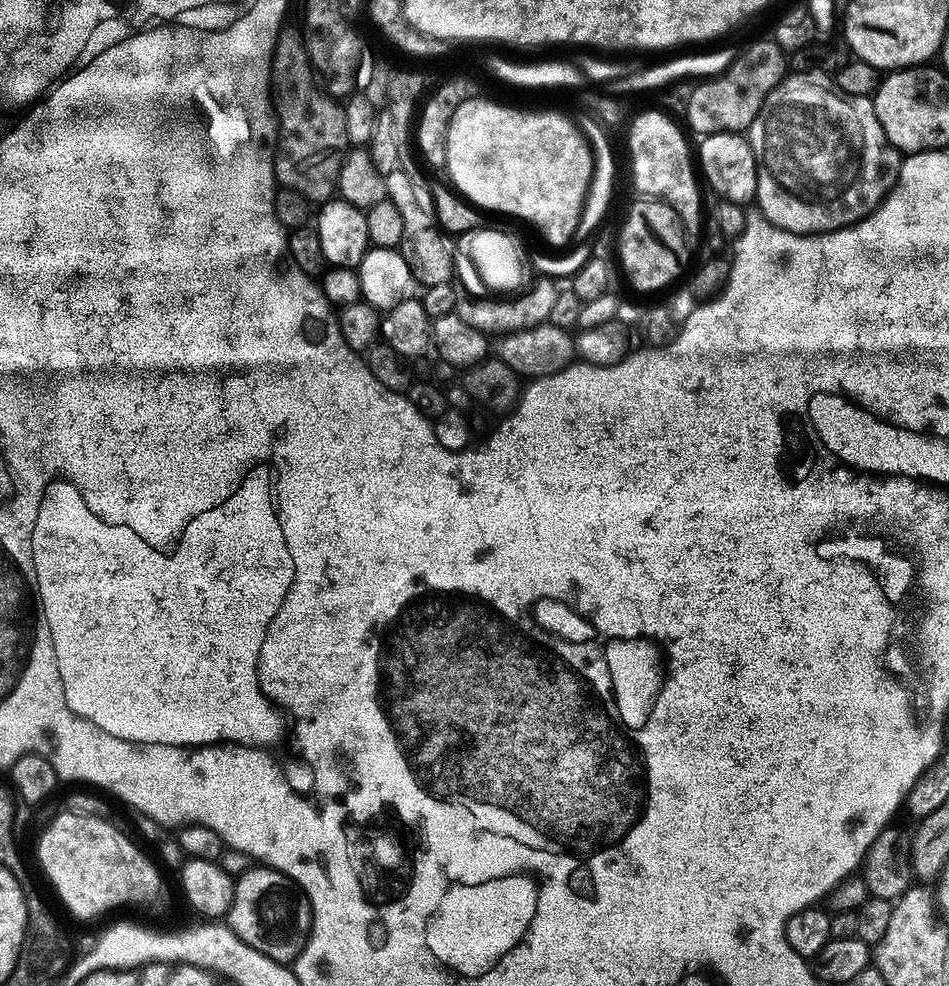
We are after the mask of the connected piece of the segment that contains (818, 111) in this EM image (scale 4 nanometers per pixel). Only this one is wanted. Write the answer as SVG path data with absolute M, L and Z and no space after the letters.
M792 74L784 79L776 89L766 98L758 118L750 129L750 143L756 155L756 173L758 174L758 186L756 187L755 203L760 204L759 215L768 219L774 226L778 226L787 232L793 232L799 236L820 236L823 232L836 232L840 228L849 228L851 224L857 224L864 220L879 208L880 203L887 200L889 192L896 185L900 177L901 153L886 138L882 130L882 122L878 122L878 114L874 114L874 106L871 99L866 96L845 96L843 92L836 91L835 87L819 84L819 79L809 78L804 74Z

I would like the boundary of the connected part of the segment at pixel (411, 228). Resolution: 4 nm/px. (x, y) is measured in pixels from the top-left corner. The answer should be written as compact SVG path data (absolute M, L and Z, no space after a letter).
M394 169L390 175L385 176L386 190L390 202L398 206L398 211L402 213L402 242L399 251L402 258L406 258L406 266L410 266L410 274L417 285L429 288L439 284L447 284L453 279L452 271L456 268L456 244L451 235L445 232L444 227L438 222L431 191L427 187L420 188L420 184L411 176L411 171Z

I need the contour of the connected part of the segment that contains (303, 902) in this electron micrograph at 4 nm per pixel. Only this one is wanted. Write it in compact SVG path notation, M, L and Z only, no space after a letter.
M253 866L235 877L234 883L234 898L226 917L228 927L269 961L295 961L312 930L312 908L308 899L291 880L273 868Z

